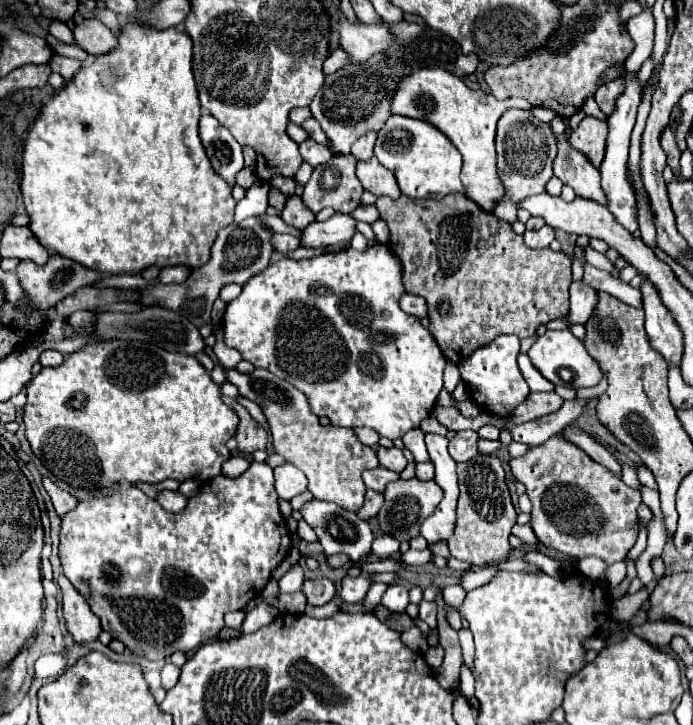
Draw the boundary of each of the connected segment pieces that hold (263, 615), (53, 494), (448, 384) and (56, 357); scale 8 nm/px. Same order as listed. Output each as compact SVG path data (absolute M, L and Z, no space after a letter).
M262 602L258 608L252 608L246 612L246 620L242 624L242 634L252 634L252 632L268 626L276 616L278 616L278 608Z
M43 477L42 483L51 498L56 514L58 514L60 518L62 518L66 512L70 512L70 510L76 508L78 500L76 500L72 494L68 494L65 490L58 488L48 477Z
M448 364L446 370L444 370L444 388L446 390L454 390L460 382L460 372L458 372L458 366L456 364Z
M44 350L44 352L40 354L40 358L38 358L38 362L40 362L42 366L60 366L62 360L64 360L62 354L56 352L56 350Z

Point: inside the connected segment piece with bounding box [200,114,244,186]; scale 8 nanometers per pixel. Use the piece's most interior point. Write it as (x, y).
(225, 153)

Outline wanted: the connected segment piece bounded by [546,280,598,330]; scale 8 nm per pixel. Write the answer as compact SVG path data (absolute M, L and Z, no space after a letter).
M582 280L572 282L570 286L570 314L568 318L560 318L560 320L552 320L546 324L548 330L556 330L556 328L568 328L570 324L586 324L586 320L590 318L594 306L596 306L596 290L592 290L588 284L584 284Z

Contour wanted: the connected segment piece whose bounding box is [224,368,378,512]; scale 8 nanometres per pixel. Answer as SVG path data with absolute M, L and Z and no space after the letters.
M224 368L224 374L226 380L232 382L244 398L256 402L262 408L268 418L274 450L304 472L308 478L308 490L314 498L336 502L350 512L356 512L364 504L366 486L362 482L362 472L376 468L378 458L370 446L364 446L358 440L352 428L322 426L320 420L308 410L304 394L264 368L256 368L250 374Z

